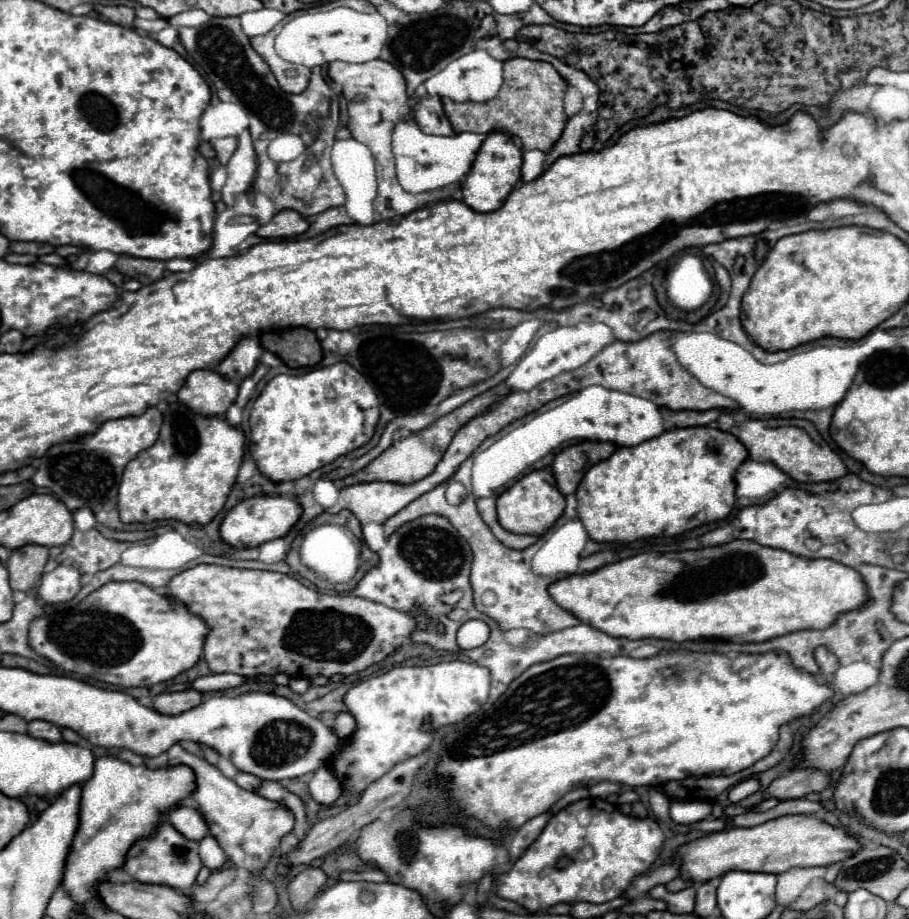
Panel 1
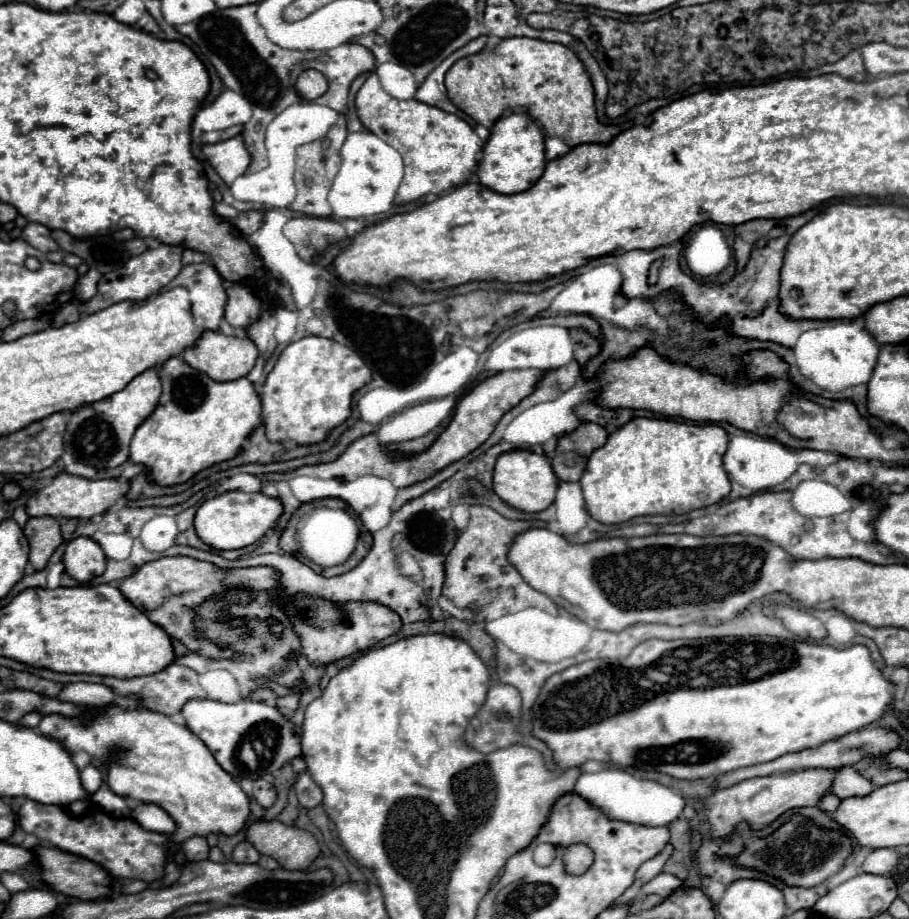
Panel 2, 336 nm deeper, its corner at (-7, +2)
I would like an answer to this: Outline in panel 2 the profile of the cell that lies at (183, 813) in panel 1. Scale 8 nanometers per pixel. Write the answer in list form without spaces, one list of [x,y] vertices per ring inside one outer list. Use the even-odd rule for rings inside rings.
[[[140,804],[138,808],[132,810],[132,818],[140,826],[144,826],[144,830],[152,830],[152,832],[160,832],[160,834],[176,832],[176,822],[172,822],[172,816],[156,804]]]

